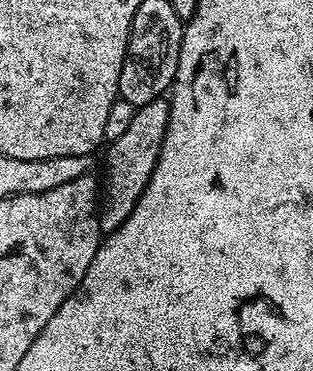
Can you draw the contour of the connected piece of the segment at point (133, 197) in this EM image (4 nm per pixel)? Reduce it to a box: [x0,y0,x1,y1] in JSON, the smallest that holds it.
[99,99,171,235]

